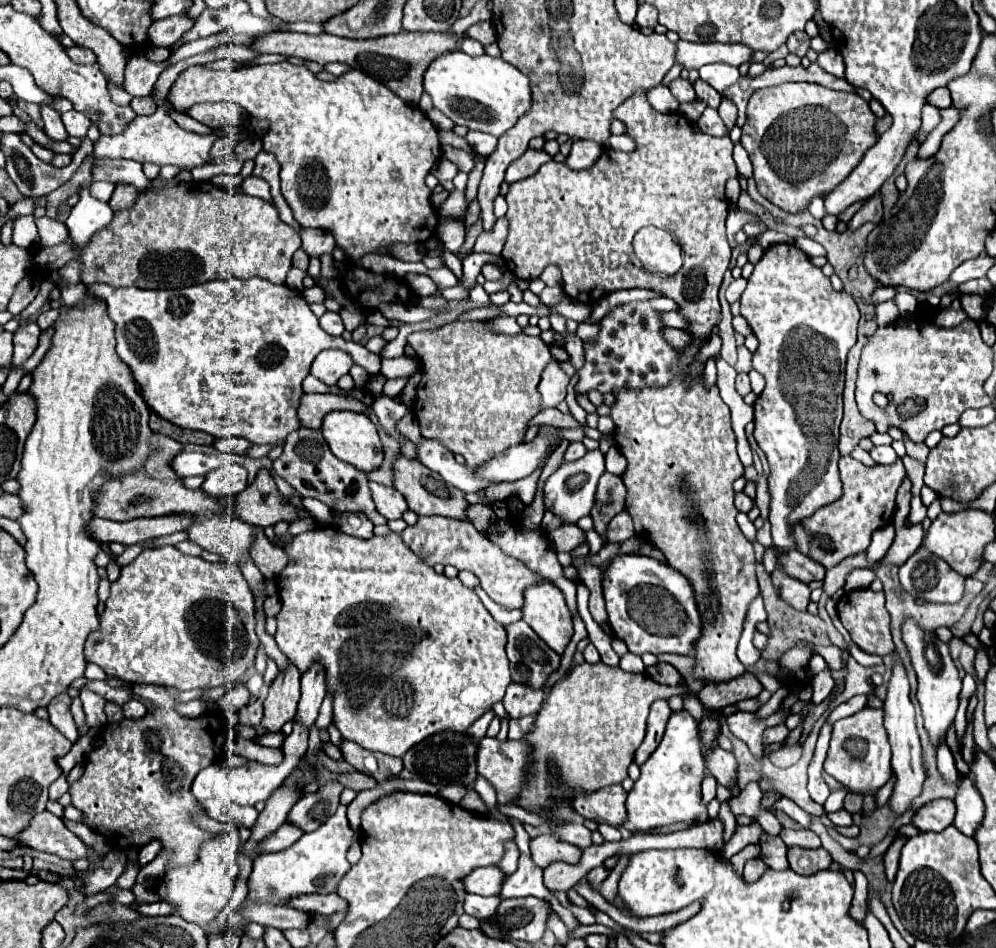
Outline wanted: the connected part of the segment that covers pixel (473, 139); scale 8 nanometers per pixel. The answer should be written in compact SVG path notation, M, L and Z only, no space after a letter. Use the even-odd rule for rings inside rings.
M470 131L468 135L466 135L466 141L470 143L470 147L478 153L478 155L484 155L484 157L488 157L494 149L496 149L496 137L492 137L492 135L486 135L486 133L480 133L480 131Z

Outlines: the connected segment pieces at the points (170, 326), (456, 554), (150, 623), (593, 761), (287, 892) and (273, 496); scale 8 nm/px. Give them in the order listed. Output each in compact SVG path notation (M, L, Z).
M254 277L254 279L214 279L204 285L192 285L192 287L168 289L168 291L160 291L160 289L148 291L148 289L138 289L138 287L126 287L126 289L116 289L104 301L108 305L108 315L116 325L116 353L132 369L132 375L134 375L136 383L140 385L142 397L148 403L148 407L154 409L162 419L166 419L178 427L204 431L204 433L210 433L214 438L244 437L254 445L284 441L290 431L300 427L298 417L296 417L296 409L298 409L298 403L302 397L302 381L310 373L310 365L312 365L314 357L324 349L342 349L352 357L352 361L356 365L364 367L370 375L380 373L380 357L378 355L370 353L364 345L358 345L354 341L346 341L342 337L330 337L326 331L322 331L316 315L310 311L308 303L304 301L304 297L298 291L290 289L288 285L268 283L266 279L258 279L258 277Z
M442 515L418 517L416 525L408 525L400 535L402 535L402 541L406 543L406 547L410 547L410 551L414 551L414 555L418 555L418 559L422 559L422 563L428 563L432 567L436 563L454 565L458 571L474 573L480 579L480 587L488 593L488 597L506 609L520 609L522 591L528 585L544 579L536 573L532 573L530 569L526 569L516 559L504 555L468 521L446 519Z
M162 545L156 549L144 549L130 565L122 567L122 573L118 577L118 581L112 583L112 591L110 597L106 599L106 609L104 613L98 617L100 619L100 627L98 631L92 631L86 639L86 661L96 663L98 667L102 667L108 675L116 675L120 679L124 679L126 683L154 683L154 685L172 685L178 689L208 689L208 687L220 687L226 685L230 689L234 689L238 685L238 679L244 675L244 671L254 663L256 657L256 649L260 645L256 633L254 633L254 599L252 599L252 591L240 571L240 567L236 565L228 565L228 563L208 563L202 557L192 557L186 555L182 551L178 551L174 545Z
M601 661L576 665L568 679L554 685L550 697L536 713L534 731L526 735L526 741L534 747L534 779L522 789L518 805L548 815L552 823L580 821L570 807L570 791L574 787L596 791L606 785L622 783L628 777L634 751L644 739L652 701L686 691L696 693L698 689L700 683L690 683L686 687L660 685L646 675L626 673L619 666L610 667Z
M340 805L338 811L324 825L320 825L312 833L304 833L292 847L256 857L252 875L248 879L248 897L252 901L268 901L272 905L278 905L288 897L300 893L334 893L338 883L350 869L350 863L346 861L346 851L356 841L358 833L350 827L346 819L346 807Z
M260 469L256 483L248 485L242 495L236 495L232 511L244 523L262 527L274 525L282 519L292 521L298 515L298 511L290 503L282 501L268 469Z

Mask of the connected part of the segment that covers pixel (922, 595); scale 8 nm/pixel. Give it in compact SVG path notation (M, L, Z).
M922 549L900 567L900 583L912 597L930 603L956 603L964 593L964 577Z

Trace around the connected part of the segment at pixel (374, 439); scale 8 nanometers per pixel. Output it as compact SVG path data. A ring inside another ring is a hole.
M330 411L322 419L322 435L330 447L330 451L346 461L358 467L360 471L372 471L382 463L382 443L376 431L376 425L364 415L356 411Z

